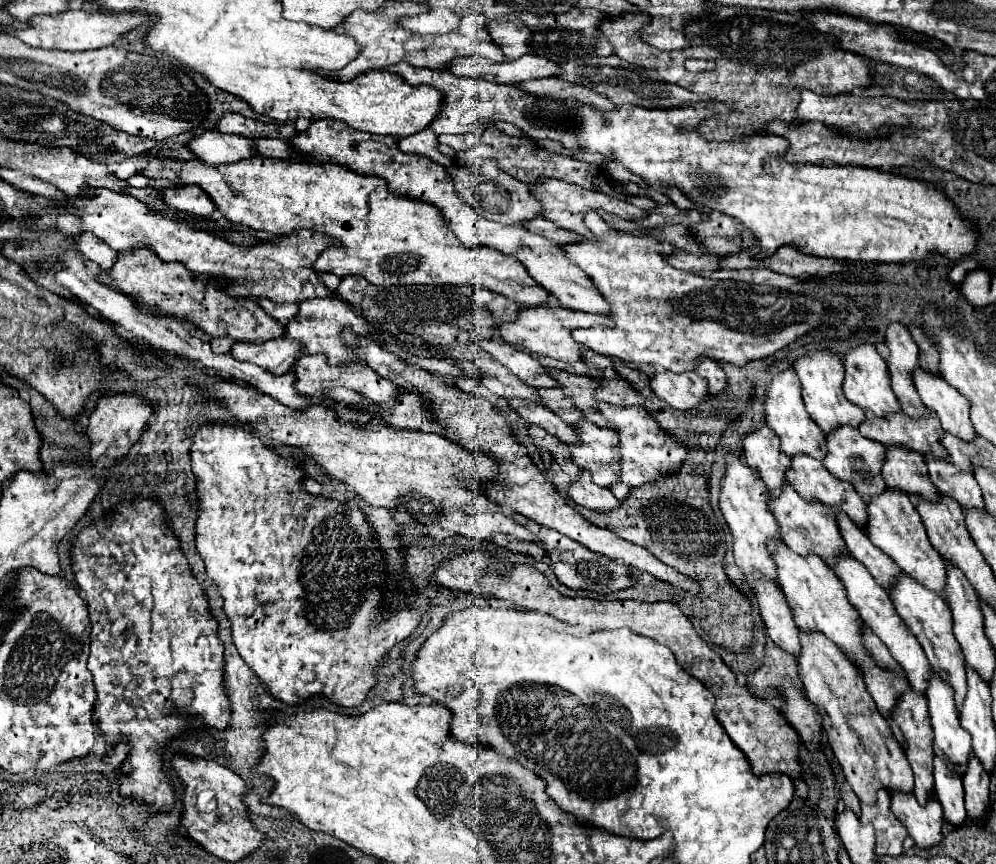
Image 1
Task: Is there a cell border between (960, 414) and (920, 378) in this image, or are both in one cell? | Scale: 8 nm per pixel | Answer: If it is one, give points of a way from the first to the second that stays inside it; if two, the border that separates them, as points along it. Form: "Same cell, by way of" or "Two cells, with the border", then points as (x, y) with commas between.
Same cell, by way of (941, 401)

